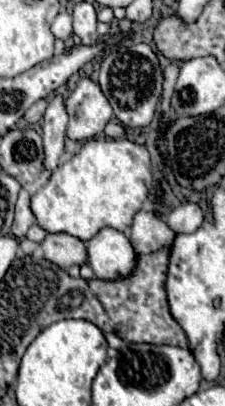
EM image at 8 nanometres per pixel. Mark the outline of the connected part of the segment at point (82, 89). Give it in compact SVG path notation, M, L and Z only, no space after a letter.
M81 77L75 89L65 99L65 109L69 115L67 137L69 139L93 139L103 133L105 125L113 117L113 109L103 95L99 83L91 77Z

